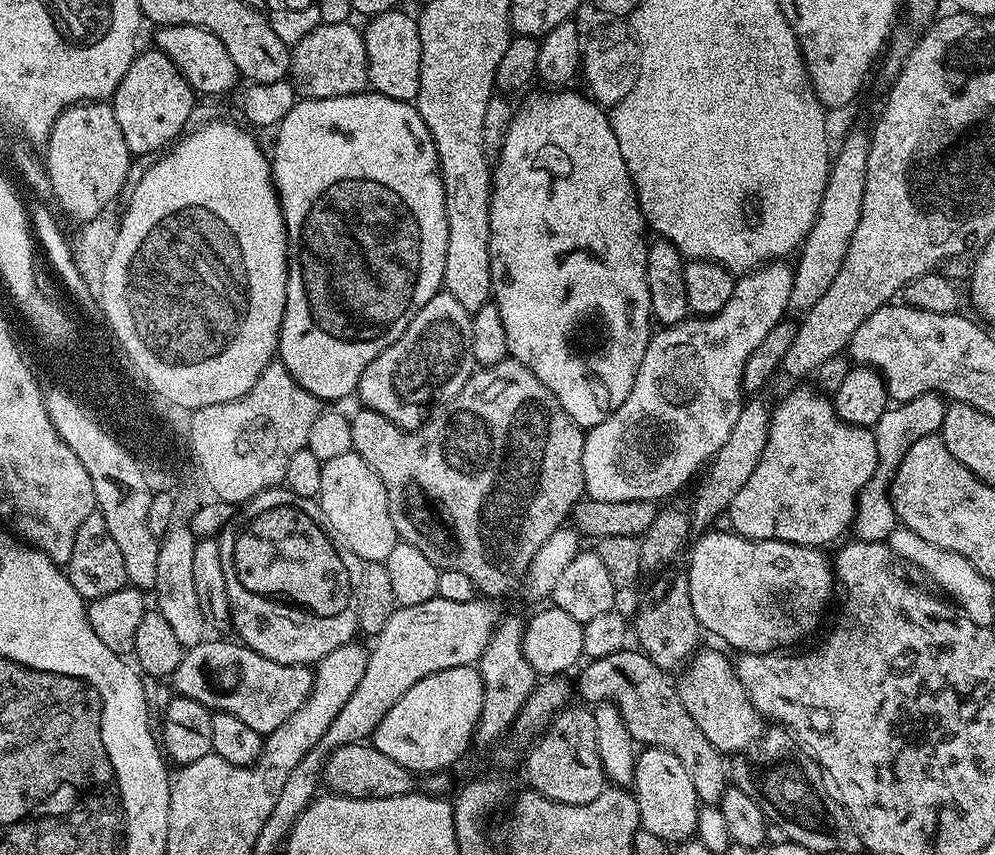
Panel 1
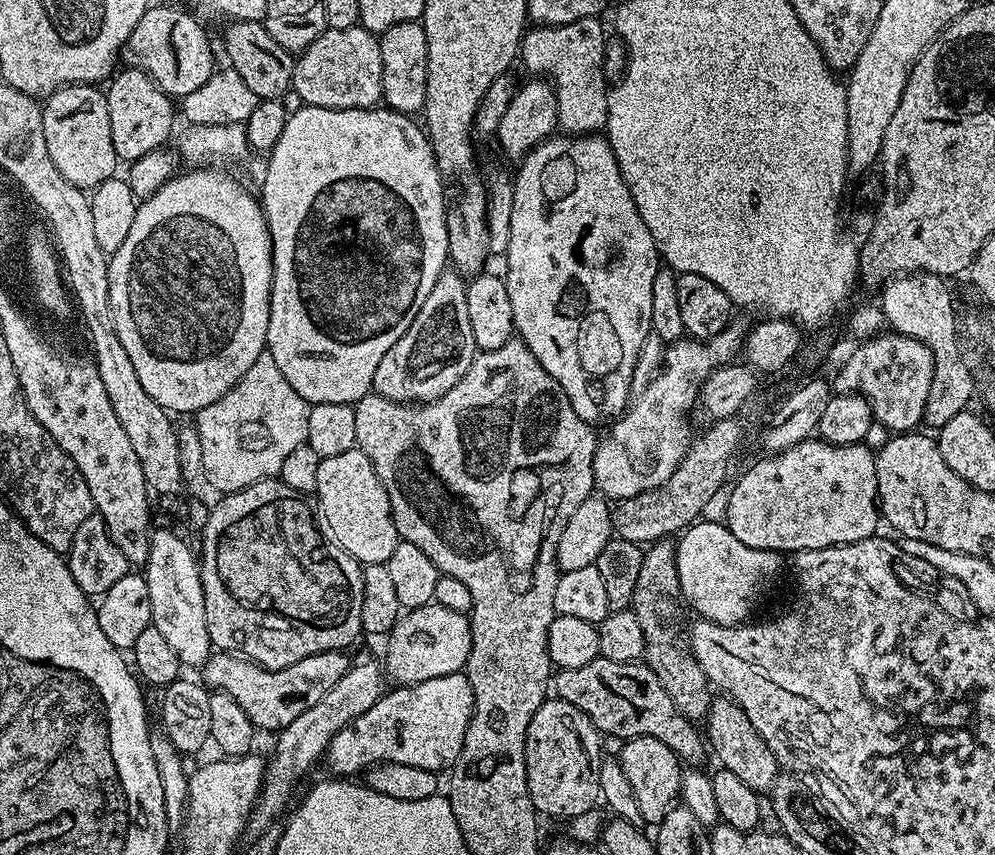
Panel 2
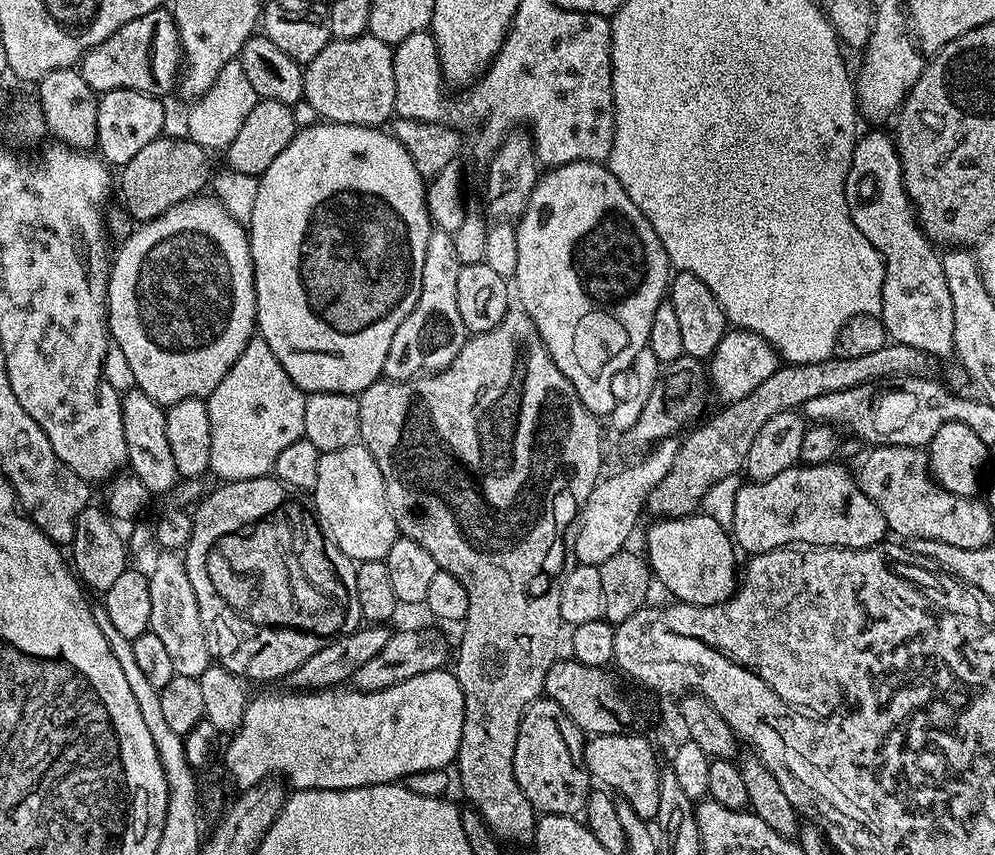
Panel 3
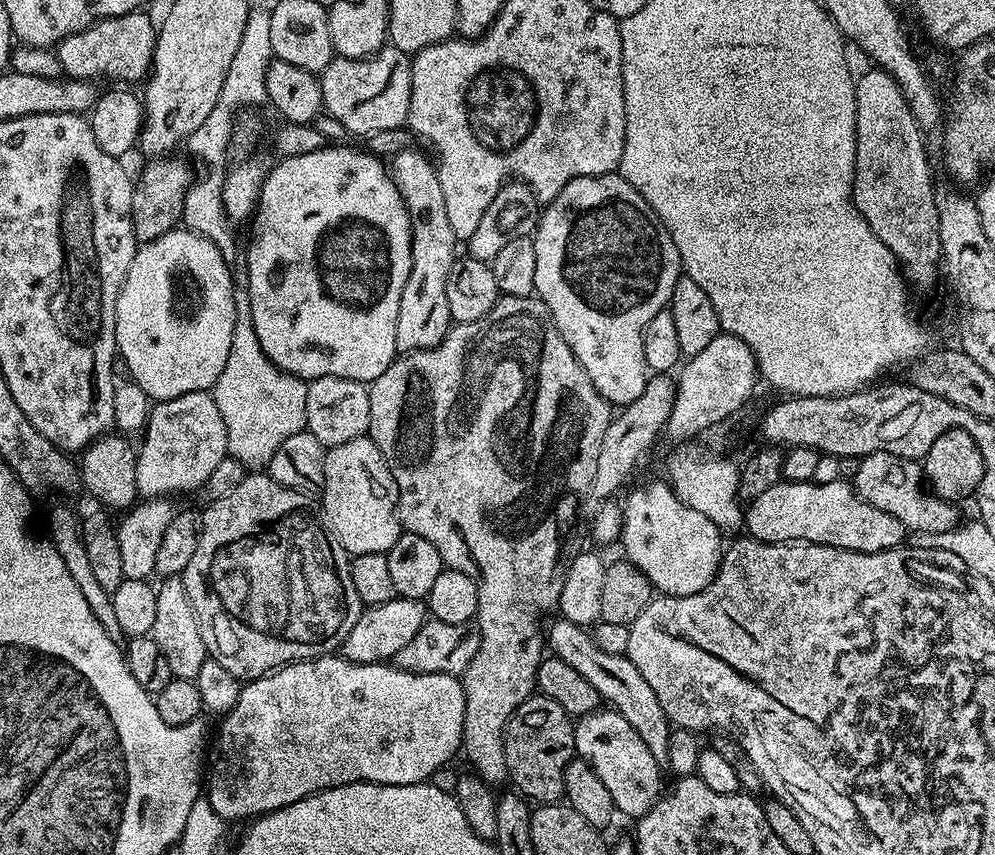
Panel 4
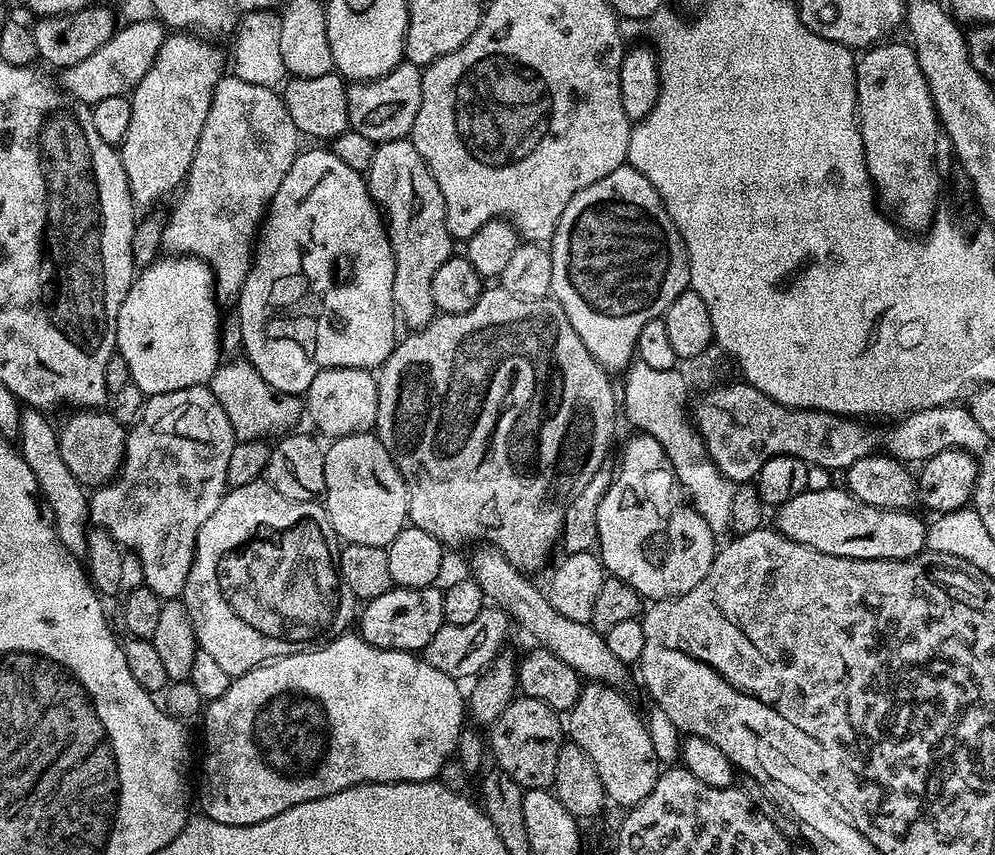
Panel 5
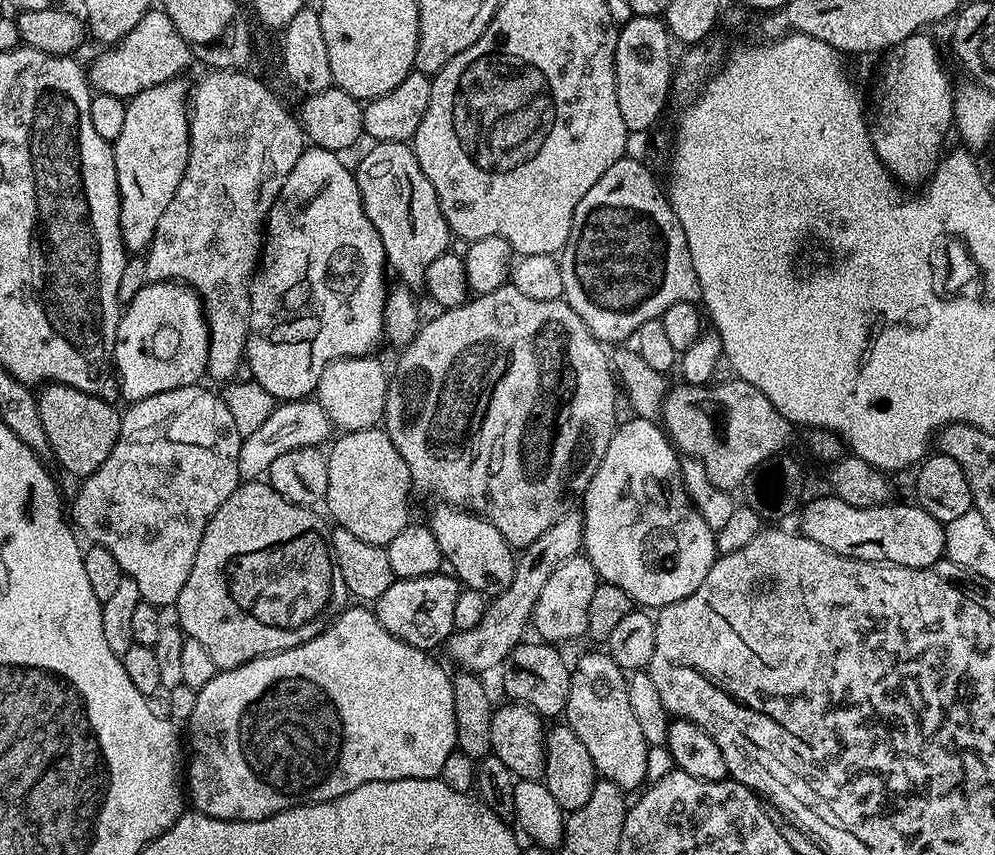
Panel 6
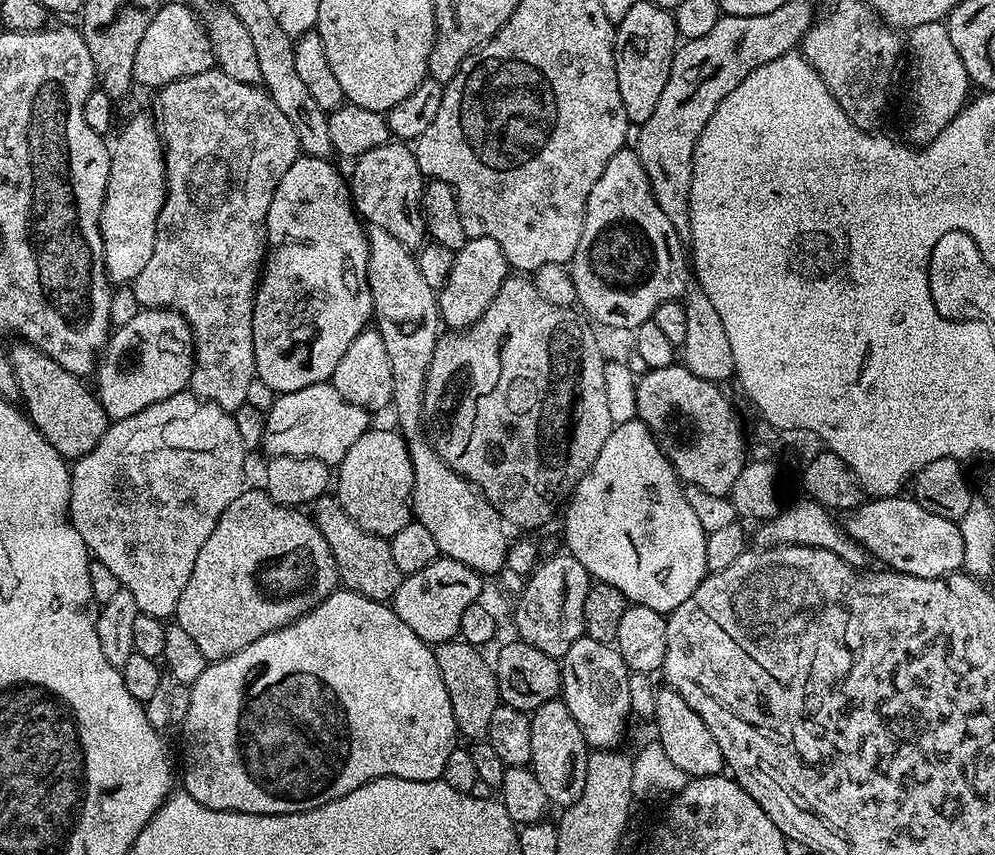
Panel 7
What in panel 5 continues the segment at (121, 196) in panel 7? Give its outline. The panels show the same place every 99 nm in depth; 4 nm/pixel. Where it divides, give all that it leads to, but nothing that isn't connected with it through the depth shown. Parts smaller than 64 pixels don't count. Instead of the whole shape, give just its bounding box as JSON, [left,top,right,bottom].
[118,34,226,209]

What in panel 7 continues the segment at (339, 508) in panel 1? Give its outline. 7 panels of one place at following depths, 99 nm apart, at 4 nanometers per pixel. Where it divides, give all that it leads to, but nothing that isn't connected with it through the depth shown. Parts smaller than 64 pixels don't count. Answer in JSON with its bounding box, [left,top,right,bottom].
[334,427,414,538]

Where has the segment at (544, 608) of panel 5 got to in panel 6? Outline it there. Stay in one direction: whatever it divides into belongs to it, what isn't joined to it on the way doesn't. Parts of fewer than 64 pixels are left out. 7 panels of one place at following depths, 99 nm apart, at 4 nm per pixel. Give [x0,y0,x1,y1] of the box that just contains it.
[430,502,516,594]

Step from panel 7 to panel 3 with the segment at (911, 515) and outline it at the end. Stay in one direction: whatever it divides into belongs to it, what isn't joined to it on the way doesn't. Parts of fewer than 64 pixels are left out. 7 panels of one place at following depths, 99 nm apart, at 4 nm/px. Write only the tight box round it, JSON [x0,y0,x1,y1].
[730,462,889,554]

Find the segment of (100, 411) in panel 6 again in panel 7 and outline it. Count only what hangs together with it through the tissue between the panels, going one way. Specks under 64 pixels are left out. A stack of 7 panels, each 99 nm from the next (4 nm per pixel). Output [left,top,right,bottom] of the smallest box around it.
[8,342,110,462]

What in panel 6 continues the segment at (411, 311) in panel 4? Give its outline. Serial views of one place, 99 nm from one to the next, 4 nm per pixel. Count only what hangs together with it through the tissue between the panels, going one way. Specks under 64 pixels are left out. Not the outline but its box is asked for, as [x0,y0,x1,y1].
[354,142,450,286]

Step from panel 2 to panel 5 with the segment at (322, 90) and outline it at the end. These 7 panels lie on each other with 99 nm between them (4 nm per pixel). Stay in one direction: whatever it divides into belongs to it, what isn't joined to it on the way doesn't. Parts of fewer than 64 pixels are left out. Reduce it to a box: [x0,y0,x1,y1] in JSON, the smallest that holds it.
[347,62,422,142]

